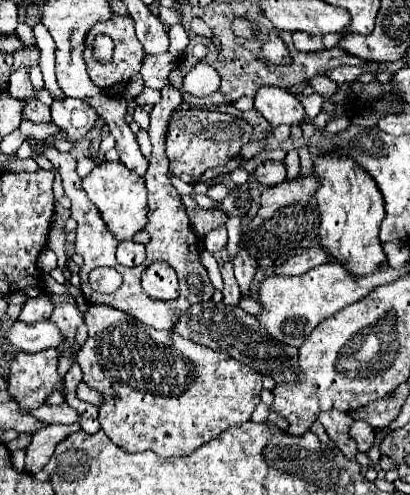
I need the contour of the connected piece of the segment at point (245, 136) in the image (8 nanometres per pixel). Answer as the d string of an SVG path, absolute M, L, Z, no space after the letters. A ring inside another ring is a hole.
M178 109L170 119L170 129L166 137L166 155L170 159L170 171L186 183L196 183L210 169L226 165L242 145L252 139L252 127L228 113L200 111L200 109Z

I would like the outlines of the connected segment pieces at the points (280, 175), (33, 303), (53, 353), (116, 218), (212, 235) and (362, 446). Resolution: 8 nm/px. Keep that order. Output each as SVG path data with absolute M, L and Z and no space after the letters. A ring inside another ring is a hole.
M266 161L256 167L254 177L260 185L278 185L286 179L286 167L280 161Z
M42 293L42 295L26 301L26 305L22 307L22 313L20 313L18 319L24 321L24 323L46 321L46 319L50 319L52 309L54 309L54 307L52 307L52 299L50 299L46 293Z
M58 349L18 353L10 361L8 393L18 403L20 413L30 413L40 407L56 389L62 389L62 379L58 375Z
M104 161L92 169L88 177L82 179L82 189L88 199L98 207L106 227L118 241L130 241L138 231L142 231L148 223L148 203L146 203L146 185L144 179L126 169L122 163Z
M218 227L218 229L210 231L210 233L204 237L204 247L206 247L206 251L216 253L216 251L220 251L220 249L226 247L226 241L228 241L226 227Z
M354 421L350 425L350 429L348 429L348 435L356 441L358 451L368 451L372 447L372 443L374 443L374 431L364 421Z

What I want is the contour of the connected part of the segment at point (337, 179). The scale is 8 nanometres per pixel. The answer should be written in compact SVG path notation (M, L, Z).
M324 153L314 161L314 165L316 179L320 183L316 189L320 211L320 243L326 245L330 259L342 261L354 275L372 273L386 261L382 243L378 241L378 229L384 219L384 199L380 189L362 167L340 153Z

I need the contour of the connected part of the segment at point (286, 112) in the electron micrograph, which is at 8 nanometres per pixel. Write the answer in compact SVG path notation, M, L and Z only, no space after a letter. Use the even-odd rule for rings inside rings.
M264 85L256 93L256 109L264 115L270 125L300 125L306 119L302 103L286 89Z

